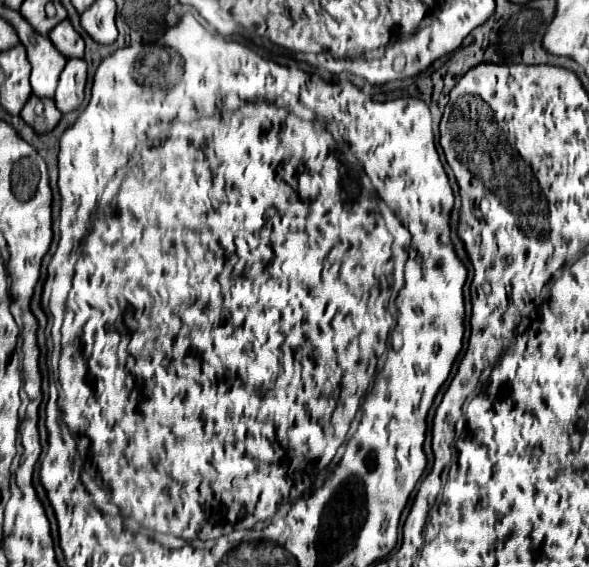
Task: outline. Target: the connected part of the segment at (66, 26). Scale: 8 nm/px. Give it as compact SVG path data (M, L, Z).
M69 19L61 21L51 33L49 33L49 39L51 43L55 45L55 49L67 57L67 59L73 59L73 57L83 57L83 39L81 35L73 29L73 25L69 23Z

